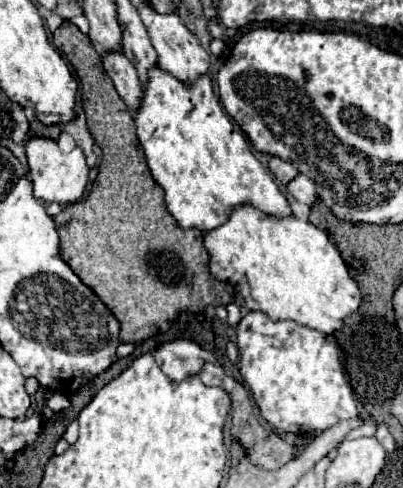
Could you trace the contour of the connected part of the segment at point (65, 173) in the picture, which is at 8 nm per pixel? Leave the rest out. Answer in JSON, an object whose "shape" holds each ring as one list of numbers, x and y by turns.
{"shape":[[31,138,25,146,27,150,27,162,29,162,29,178,33,182,33,194,41,202,59,202,69,204,81,198,85,186,87,186,87,162,85,154,79,146,73,148,73,152,63,154,55,140,51,138]]}

